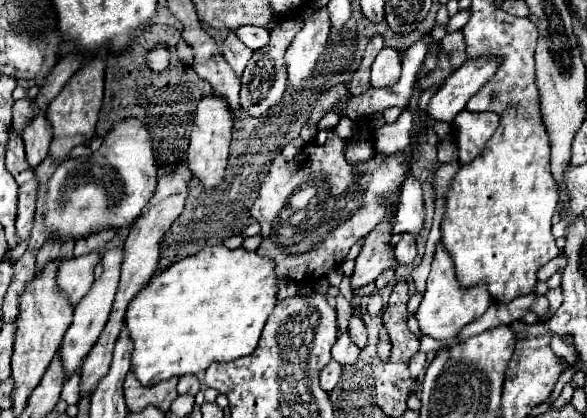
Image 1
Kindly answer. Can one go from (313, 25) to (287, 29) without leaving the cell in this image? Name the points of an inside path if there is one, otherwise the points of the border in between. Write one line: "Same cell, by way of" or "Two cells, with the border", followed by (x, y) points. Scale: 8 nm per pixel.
Two cells, with the border (288, 90), (288, 71), (285, 67), (285, 53), (288, 51), (296, 34), (302, 29), (303, 20)

